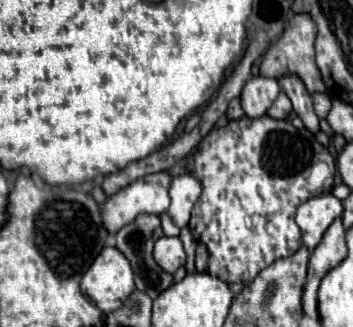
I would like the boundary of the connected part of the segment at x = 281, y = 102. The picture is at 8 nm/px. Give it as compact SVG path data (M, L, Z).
M281 92L281 94L277 96L277 100L273 102L273 106L267 110L267 114L269 114L271 118L287 118L289 112L291 112L291 100L287 98L285 92Z

